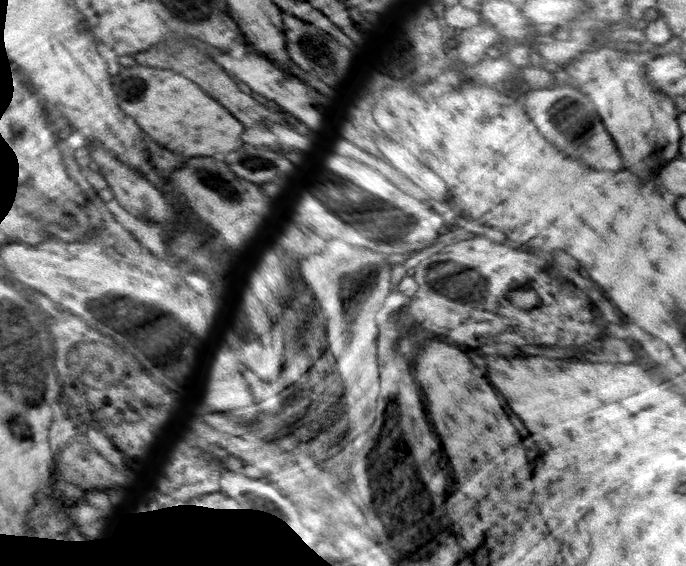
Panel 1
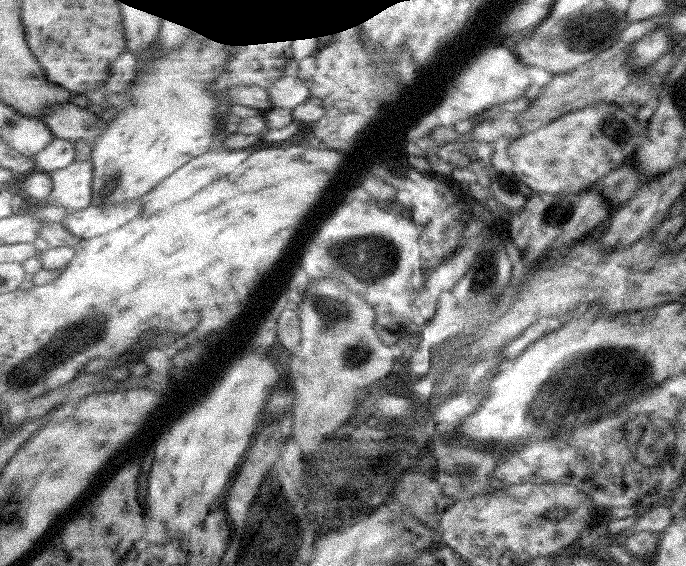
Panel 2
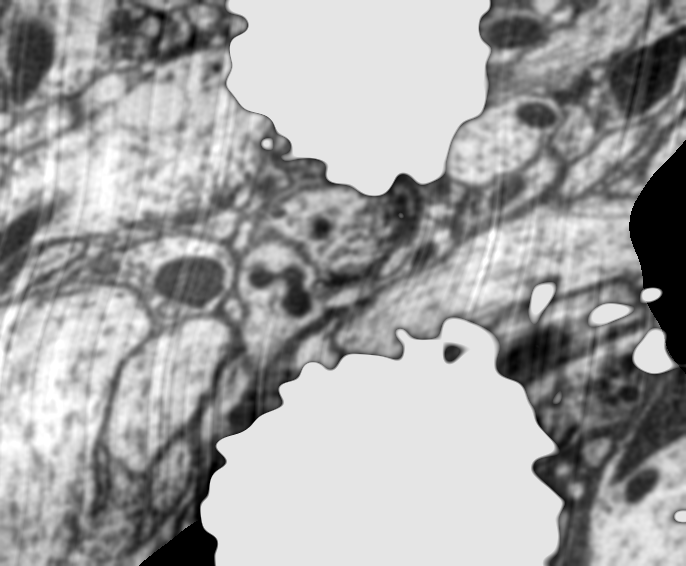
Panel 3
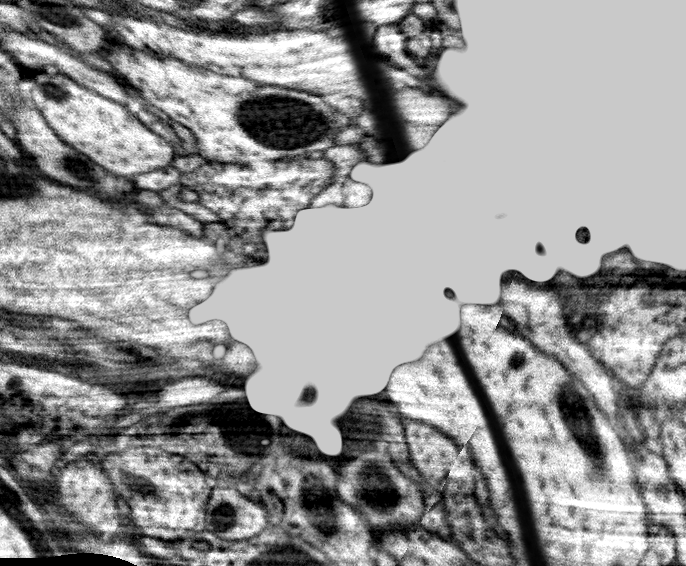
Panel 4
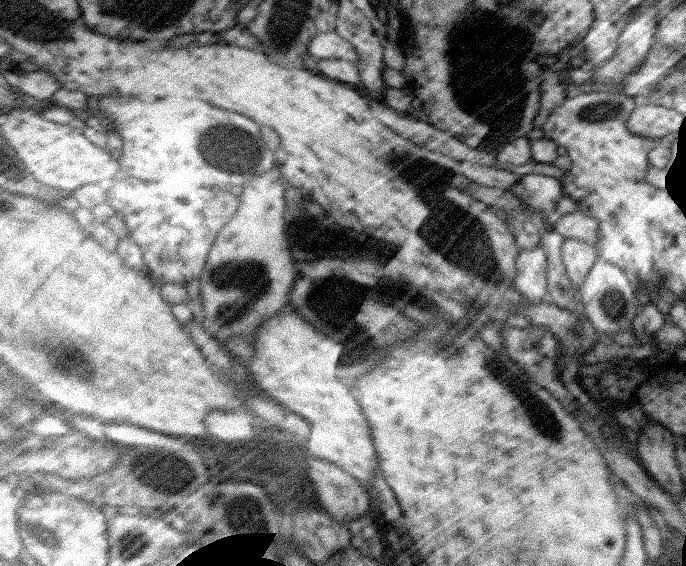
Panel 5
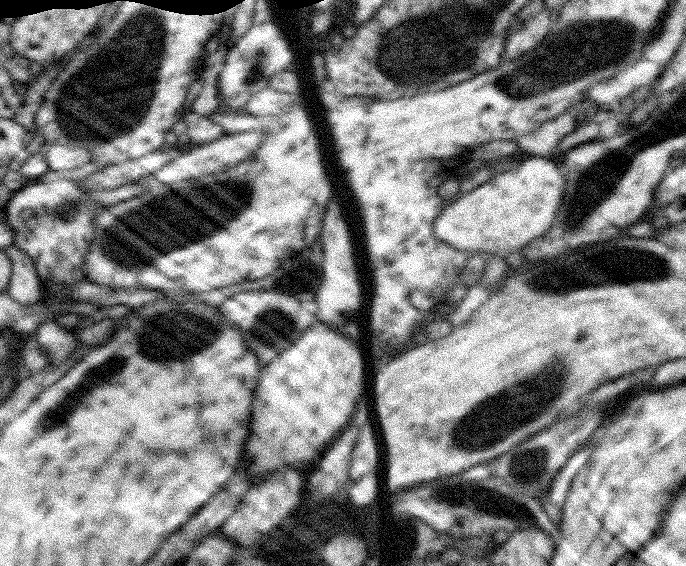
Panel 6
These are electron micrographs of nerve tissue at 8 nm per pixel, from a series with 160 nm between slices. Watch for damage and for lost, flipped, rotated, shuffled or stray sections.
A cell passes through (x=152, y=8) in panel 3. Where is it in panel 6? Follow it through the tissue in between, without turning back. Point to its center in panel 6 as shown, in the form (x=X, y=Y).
(x=289, y=83)

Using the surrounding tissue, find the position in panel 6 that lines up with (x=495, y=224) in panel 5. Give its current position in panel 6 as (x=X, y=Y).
(x=77, y=234)

